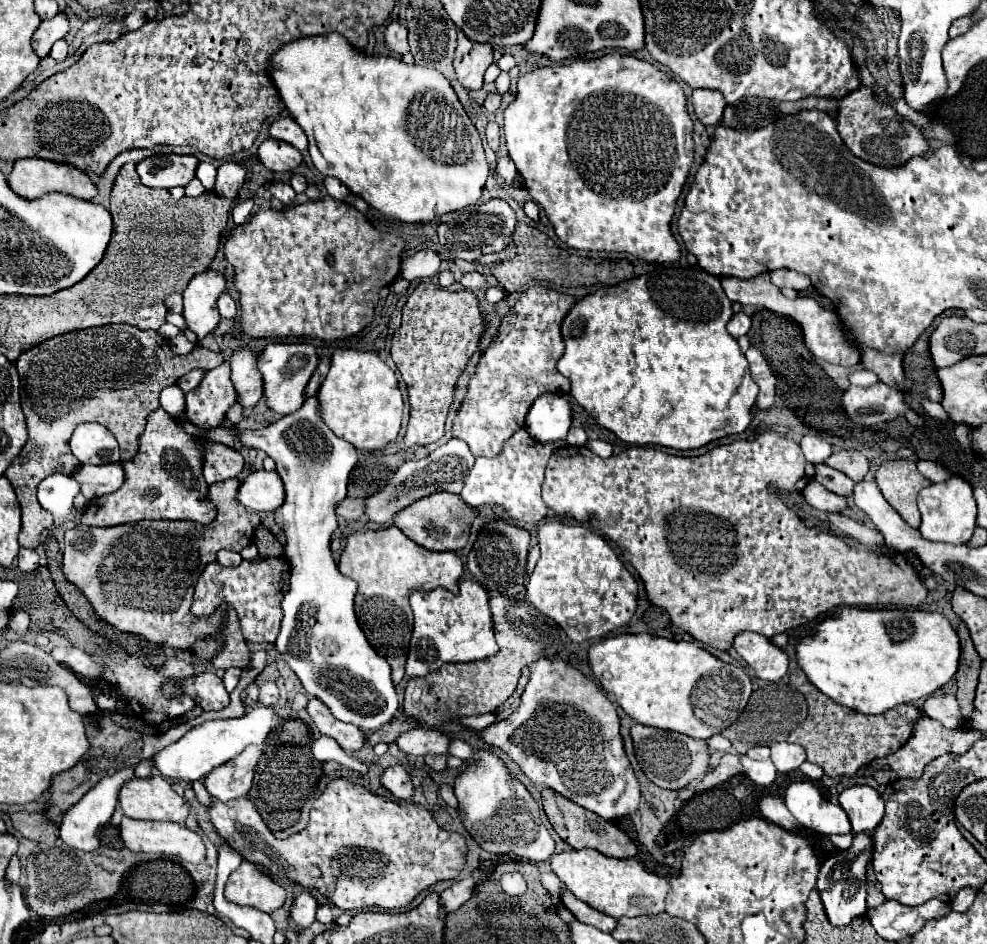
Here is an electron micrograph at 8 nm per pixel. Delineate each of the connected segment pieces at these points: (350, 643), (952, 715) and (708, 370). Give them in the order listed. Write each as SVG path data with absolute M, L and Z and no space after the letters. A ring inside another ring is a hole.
M306 398L300 410L282 416L274 424L260 428L260 430L240 430L238 438L248 448L260 448L264 450L274 462L276 472L280 474L284 488L286 488L286 500L280 510L276 510L276 522L286 532L286 548L284 556L290 560L290 590L282 598L282 610L284 618L280 624L278 638L274 642L276 650L282 654L282 660L296 672L306 692L318 700L322 700L332 716L340 722L350 722L358 726L360 730L378 730L380 726L388 724L394 718L394 712L398 710L398 694L394 688L394 682L390 678L390 664L380 658L370 642L366 640L362 628L358 626L356 614L354 614L354 596L356 596L356 582L352 578L346 578L338 572L336 562L330 552L330 538L332 532L338 526L336 520L336 504L346 498L346 484L350 470L356 466L358 454L356 448L344 440L340 440L328 426L324 426L324 420L318 412L318 400Z
M930 696L924 702L924 712L930 718L936 718L944 728L958 728L960 722L964 722L964 716L960 714L958 702L954 696Z
M658 268L652 274L644 274L626 282L620 282L618 286L610 286L606 292L596 292L582 298L564 318L562 324L562 336L566 342L566 352L558 360L558 370L570 378L572 382L572 398L596 418L596 422L610 432L614 432L622 442L634 444L634 446L644 446L652 444L654 446L666 446L674 450L694 450L710 444L712 440L730 436L730 434L742 434L748 424L752 422L752 410L758 394L758 386L752 380L749 365L738 346L738 342L728 334L726 324L732 318L732 304L728 302L722 284L716 276L710 276L702 270L688 270L688 268Z

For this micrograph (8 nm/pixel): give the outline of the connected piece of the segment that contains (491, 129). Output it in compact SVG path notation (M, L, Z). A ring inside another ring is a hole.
M488 122L486 126L486 140L488 140L488 146L498 152L498 144L500 144L500 134L498 134L498 124L496 122Z

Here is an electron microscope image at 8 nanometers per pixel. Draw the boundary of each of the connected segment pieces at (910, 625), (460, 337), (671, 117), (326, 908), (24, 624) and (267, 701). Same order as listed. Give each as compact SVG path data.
M840 608L828 616L814 636L798 644L798 664L812 684L836 700L862 714L882 714L898 704L928 698L954 678L960 658L960 640L956 628L938 612L924 610L868 610Z
M418 284L408 296L402 308L402 326L394 332L390 348L392 360L408 388L410 422L404 436L406 446L430 446L442 438L456 380L478 348L482 332L480 304L470 290L448 292L434 284Z
M618 52L606 54L596 60L578 60L572 64L554 64L554 66L546 66L546 68L536 68L532 72L524 74L518 80L516 100L504 110L504 138L506 138L508 156L516 164L516 170L522 176L524 188L528 190L532 200L544 208L548 220L554 226L556 236L570 248L588 250L588 252L600 252L600 250L624 252L624 254L630 254L630 256L646 260L646 262L676 262L676 260L680 260L680 254L682 254L680 244L676 242L676 238L670 230L670 222L672 222L672 216L676 210L676 200L682 194L682 188L686 184L686 178L690 174L692 160L694 160L692 132L694 132L694 126L686 112L686 96L684 96L678 80L674 80L670 76L670 72L660 70L646 60L640 60L636 56L622 56Z
M318 904L316 910L316 920L322 924L332 924L334 922L334 914L332 914L332 906L330 904Z
M18 612L18 614L12 614L9 617L9 627L15 632L25 632L29 627L30 616L26 612Z
M266 682L260 686L260 698L258 702L262 706L276 706L278 702L278 686L274 682Z

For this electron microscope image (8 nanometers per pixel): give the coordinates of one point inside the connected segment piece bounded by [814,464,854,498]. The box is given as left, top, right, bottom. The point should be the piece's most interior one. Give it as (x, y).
(835, 481)

